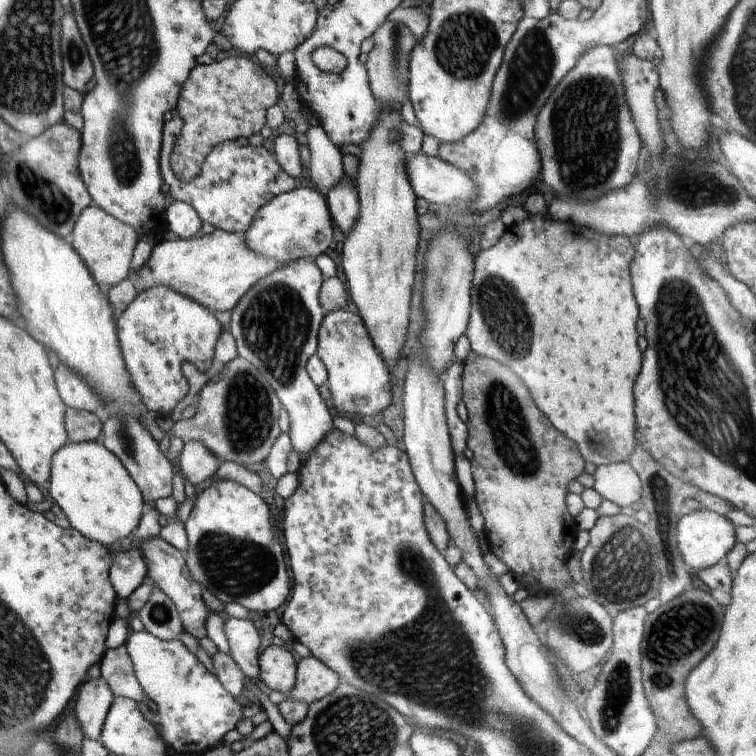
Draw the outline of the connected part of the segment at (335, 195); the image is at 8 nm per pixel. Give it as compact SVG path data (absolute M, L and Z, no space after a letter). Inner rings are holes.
M345 174L333 185L325 195L335 225L339 226L344 235L348 235L359 214L359 195L357 187Z

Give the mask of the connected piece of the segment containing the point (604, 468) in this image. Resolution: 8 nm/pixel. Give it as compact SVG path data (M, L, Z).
M628 461L598 466L594 487L603 500L620 508L630 506L641 498L641 481Z

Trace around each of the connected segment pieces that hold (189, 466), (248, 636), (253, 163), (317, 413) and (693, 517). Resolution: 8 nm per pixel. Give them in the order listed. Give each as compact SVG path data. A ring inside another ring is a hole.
M199 439L187 441L176 461L184 479L190 480L194 486L214 476L223 463L221 458L213 454Z
M228 618L224 622L224 633L230 647L229 656L238 664L248 680L259 679L259 650L261 630L253 621Z
M179 115L165 122L159 166L172 198L190 204L202 223L208 222L215 229L228 233L246 233L259 211L272 198L295 190L296 180L282 171L274 154L270 154L262 145L238 146L235 140L218 144L210 151L196 179L189 182L178 179L171 170L170 160L183 127L184 120Z
M299 259L284 264L281 270L275 271L267 278L260 280L241 300L232 311L230 332L234 336L237 352L241 358L247 359L267 380L280 400L281 406L290 415L291 428L289 438L293 450L300 461L309 455L324 441L324 438L335 430L332 414L318 393L318 387L309 378L306 371L307 361L317 354L317 339L325 318L320 303L319 293L325 277L320 273L312 259Z
M699 509L696 512L684 511L684 516L677 523L677 544L683 557L683 562L691 567L691 570L703 570L723 562L726 554L736 545L736 526L723 515L716 512Z

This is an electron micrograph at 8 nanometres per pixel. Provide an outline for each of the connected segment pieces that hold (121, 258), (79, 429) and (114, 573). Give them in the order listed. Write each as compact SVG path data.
M93 205L88 206L80 214L72 230L70 244L79 258L83 260L83 264L96 283L114 287L124 279L128 279L131 274L130 266L137 240L135 231L129 225L119 222L106 211Z
M68 408L65 418L66 430L71 443L97 442L103 424L96 414Z
M140 548L120 552L111 567L111 582L120 598L127 600L143 584L148 566Z

